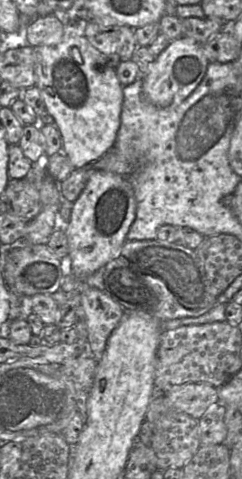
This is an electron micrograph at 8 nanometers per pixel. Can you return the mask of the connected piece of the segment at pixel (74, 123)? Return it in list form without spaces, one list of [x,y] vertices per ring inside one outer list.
[[[64,34],[58,44],[34,49],[36,87],[61,134],[62,153],[76,169],[97,161],[115,144],[120,127],[123,85],[119,82],[115,68],[107,64],[105,55],[94,48],[85,36]]]

